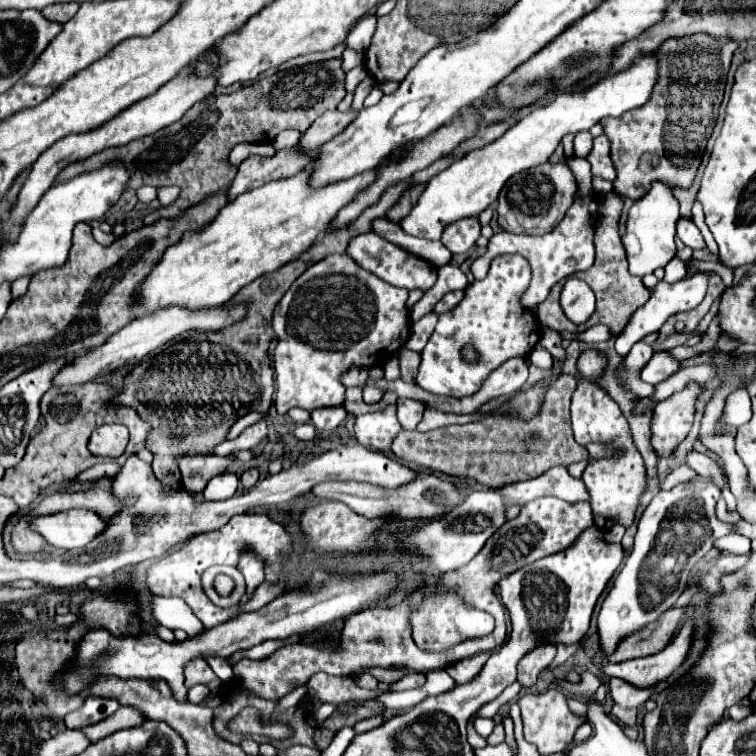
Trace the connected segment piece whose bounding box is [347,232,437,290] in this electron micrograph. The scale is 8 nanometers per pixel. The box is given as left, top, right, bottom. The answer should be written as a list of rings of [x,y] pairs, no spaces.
[[[369,232],[369,234],[357,234],[357,238],[353,238],[353,242],[349,242],[347,246],[347,254],[365,270],[377,274],[379,278],[383,278],[385,282],[393,284],[393,286],[401,286],[401,288],[407,288],[407,290],[413,290],[413,288],[421,288],[421,290],[429,290],[435,280],[437,280],[437,268],[409,252],[405,252],[403,248],[397,248],[395,244],[387,242],[385,238],[377,236],[375,232]]]

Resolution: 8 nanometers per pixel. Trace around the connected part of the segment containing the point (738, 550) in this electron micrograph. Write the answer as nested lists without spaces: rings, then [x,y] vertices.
[[[729,534],[725,538],[719,538],[715,542],[715,548],[723,550],[725,554],[749,554],[751,552],[751,540],[741,534]]]

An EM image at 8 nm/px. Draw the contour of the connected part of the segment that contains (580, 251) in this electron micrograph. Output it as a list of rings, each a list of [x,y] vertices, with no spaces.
[[[577,188],[573,206],[569,206],[569,210],[565,212],[565,218],[549,232],[543,236],[525,236],[525,234],[509,234],[509,232],[497,232],[493,234],[493,238],[487,244],[487,252],[483,256],[479,256],[473,264],[471,264],[471,272],[475,276],[475,280],[483,280],[487,270],[489,270],[489,262],[499,256],[499,254],[521,254],[527,258],[527,262],[531,264],[533,276],[529,282],[529,290],[525,290],[521,304],[525,304],[527,308],[535,308],[539,302],[543,302],[549,296],[549,290],[555,282],[565,280],[567,276],[579,272],[579,270],[587,270],[593,266],[595,260],[595,224],[597,224],[597,216],[599,216],[599,196],[597,192],[593,192],[593,188],[587,194],[581,194]]]

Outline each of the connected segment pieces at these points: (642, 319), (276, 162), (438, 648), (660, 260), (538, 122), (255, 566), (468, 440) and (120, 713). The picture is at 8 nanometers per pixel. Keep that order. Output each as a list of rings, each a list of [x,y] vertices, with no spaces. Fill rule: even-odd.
[[[697,274],[693,278],[685,278],[685,280],[679,280],[677,284],[665,284],[665,282],[659,282],[651,294],[651,298],[647,300],[647,304],[641,306],[641,310],[637,310],[631,318],[631,322],[625,326],[625,330],[617,336],[617,342],[615,342],[615,350],[619,356],[627,356],[627,352],[631,350],[631,346],[635,342],[639,342],[645,334],[649,332],[657,332],[663,322],[675,314],[675,312],[685,312],[685,310],[693,310],[705,296],[705,288],[707,288],[707,278],[703,274]]]
[[[285,148],[285,150],[279,150],[271,158],[249,156],[239,166],[239,172],[237,172],[237,176],[231,184],[231,190],[229,190],[229,200],[233,200],[235,196],[239,196],[247,190],[259,188],[271,180],[295,176],[311,162],[309,154],[311,152],[301,152],[297,148]]]
[[[433,590],[427,596],[427,600],[419,606],[419,610],[413,612],[411,624],[413,624],[415,644],[427,652],[443,652],[443,650],[449,650],[449,646],[455,646],[457,642],[465,642],[469,638],[481,638],[489,634],[495,626],[493,616],[489,612],[463,606],[461,598],[457,598],[453,590],[447,590],[445,594],[439,594],[437,590]]]
[[[653,182],[651,190],[637,200],[629,210],[627,230],[623,236],[623,246],[627,252],[629,272],[633,276],[651,274],[655,268],[663,268],[675,256],[675,226],[679,220],[679,204],[671,194],[671,188],[663,182]]]
[[[641,58],[623,72],[617,72],[613,76],[603,76],[597,84],[593,84],[583,92],[559,94],[551,104],[531,110],[529,116],[519,120],[501,138],[483,148],[467,152],[461,160],[455,160],[445,172],[435,174],[429,180],[423,194],[419,196],[417,206],[413,206],[413,210],[399,222],[401,228],[417,238],[439,240],[449,222],[479,216],[489,204],[493,204],[503,184],[513,174],[547,162],[567,132],[575,134],[579,130],[589,130],[601,118],[621,116],[627,110],[643,106],[651,96],[655,80],[657,80],[655,58]]]
[[[251,552],[251,554],[241,556],[237,568],[245,576],[245,582],[247,582],[247,594],[241,598],[241,602],[245,602],[253,594],[253,590],[263,582],[263,562]]]
[[[561,374],[559,380],[547,390],[541,412],[529,422],[511,420],[505,416],[491,416],[477,424],[445,426],[431,432],[401,430],[399,436],[393,440],[391,452],[399,460],[405,460],[419,468],[455,476],[459,480],[475,480],[477,484],[491,490],[535,478],[553,464],[569,466],[587,458],[587,450],[575,442],[571,432],[569,402],[575,386],[575,376]]]
[[[121,706],[109,718],[97,722],[95,726],[83,726],[83,728],[79,728],[79,732],[83,732],[91,740],[91,744],[95,744],[97,740],[101,740],[101,738],[105,738],[121,728],[141,726],[143,722],[145,722],[145,716],[141,716],[139,710],[133,710],[133,706]]]

